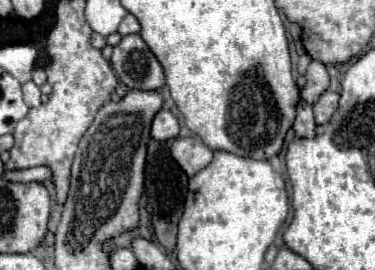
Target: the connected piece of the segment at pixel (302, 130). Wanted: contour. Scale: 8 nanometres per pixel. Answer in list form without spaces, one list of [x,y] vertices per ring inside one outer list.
[[[300,101],[292,129],[296,137],[314,137],[314,129],[316,129],[314,113],[312,113],[312,105],[306,105],[306,101]]]

